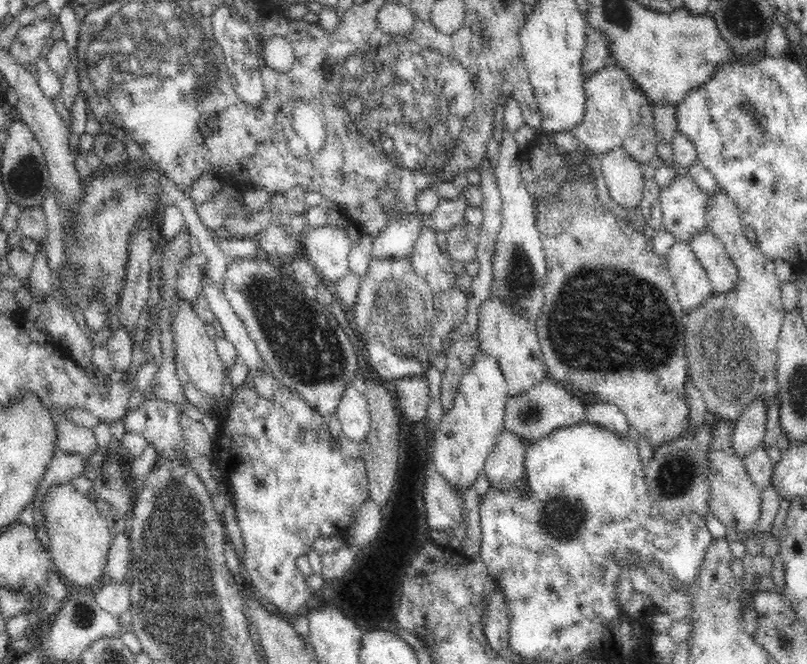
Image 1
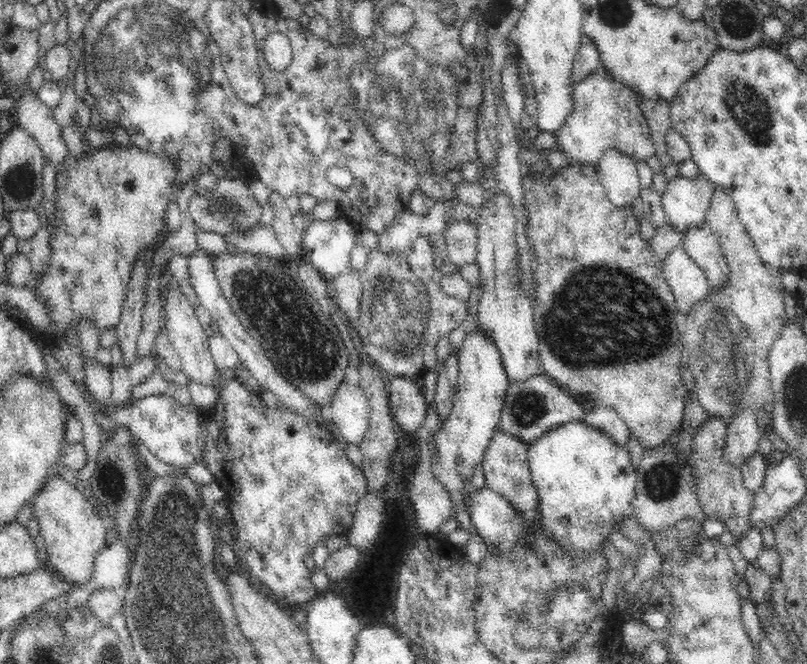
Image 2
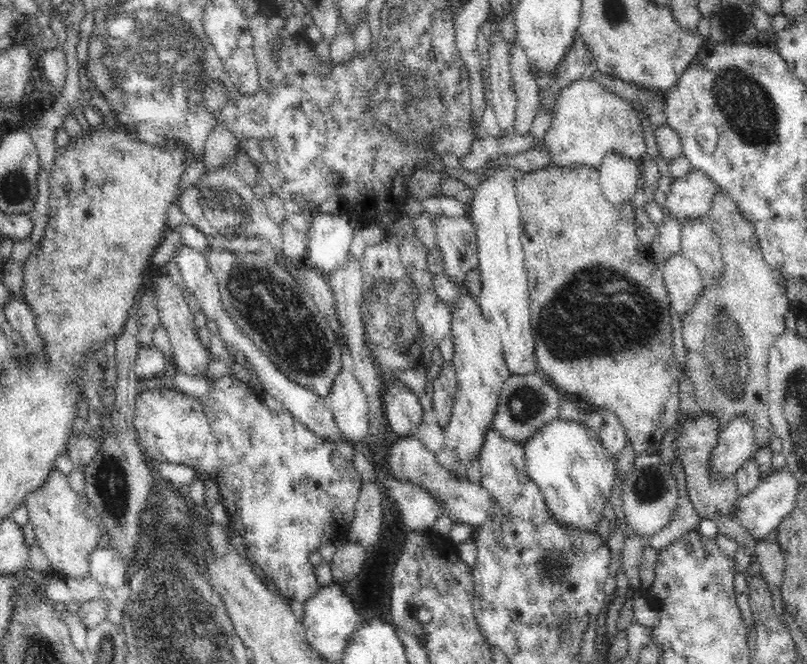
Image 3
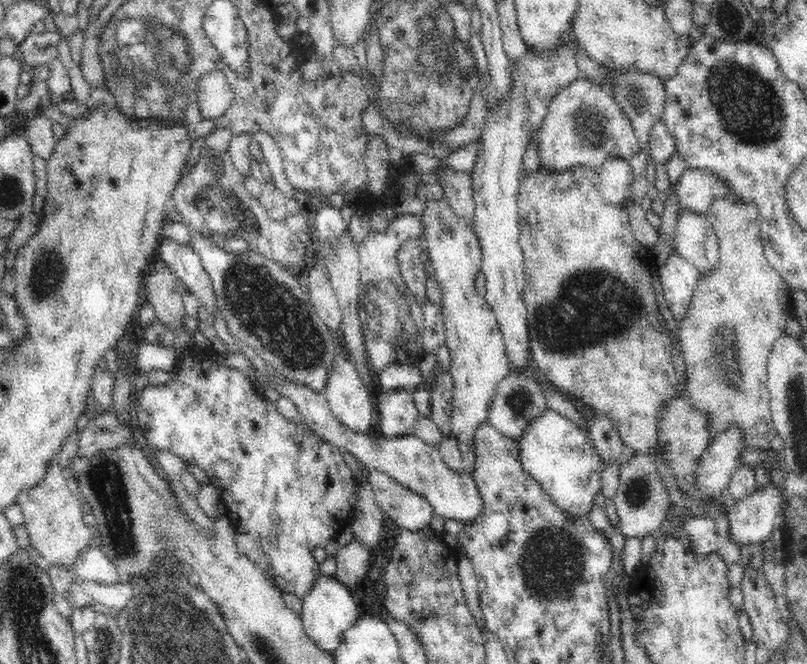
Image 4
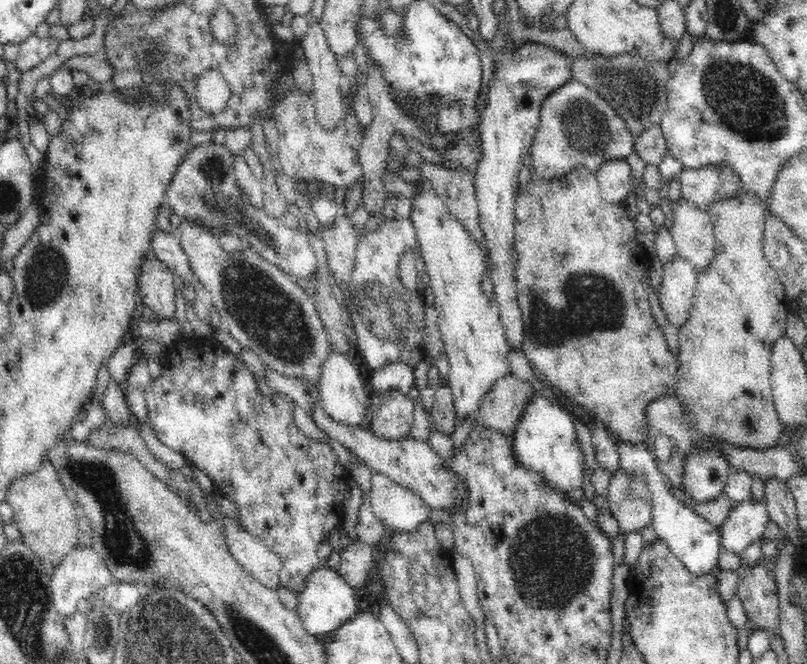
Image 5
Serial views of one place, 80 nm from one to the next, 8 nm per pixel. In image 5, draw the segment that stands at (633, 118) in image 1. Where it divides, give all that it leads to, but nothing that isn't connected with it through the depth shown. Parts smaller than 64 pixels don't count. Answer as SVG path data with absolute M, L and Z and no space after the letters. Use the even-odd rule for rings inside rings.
M572 80L544 100L542 118L527 161L531 161L532 176L544 179L563 175L576 167L586 167L596 173L603 162L626 159L634 153L634 138L628 123L602 97L602 93L582 81Z

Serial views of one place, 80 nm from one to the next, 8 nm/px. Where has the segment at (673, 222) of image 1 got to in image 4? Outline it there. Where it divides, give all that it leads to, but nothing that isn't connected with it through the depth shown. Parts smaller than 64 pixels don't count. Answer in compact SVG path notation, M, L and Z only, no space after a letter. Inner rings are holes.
M693 168L686 169L672 187L680 211L696 212L698 215L705 215L714 198L728 196L730 193L726 185L711 172Z

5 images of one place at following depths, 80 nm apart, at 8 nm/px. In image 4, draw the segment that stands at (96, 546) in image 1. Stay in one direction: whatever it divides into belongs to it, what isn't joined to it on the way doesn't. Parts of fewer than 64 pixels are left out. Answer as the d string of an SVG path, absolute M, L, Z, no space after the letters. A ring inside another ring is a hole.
M56 461L51 463L42 483L20 492L16 504L22 507L24 525L30 531L31 548L52 565L72 570L86 548L96 544L97 528L85 515L80 496L66 487L64 475L64 470Z

